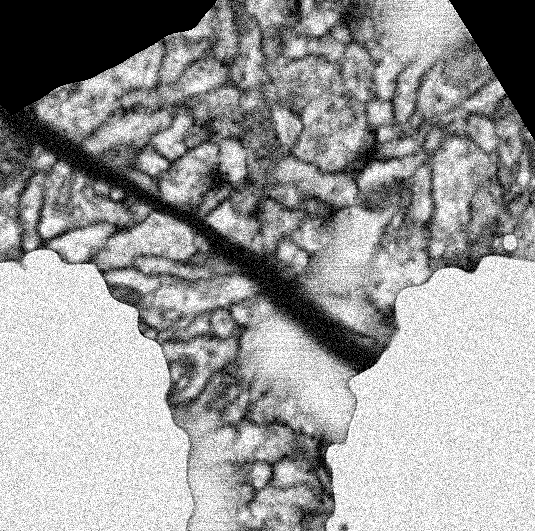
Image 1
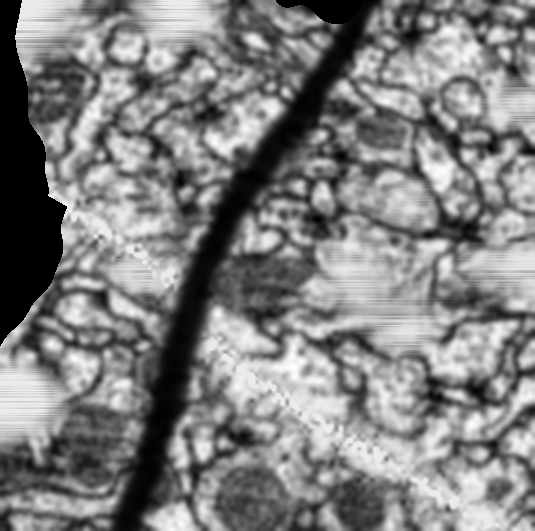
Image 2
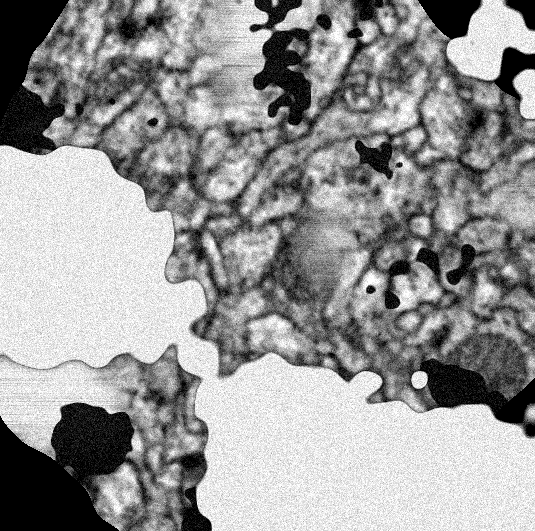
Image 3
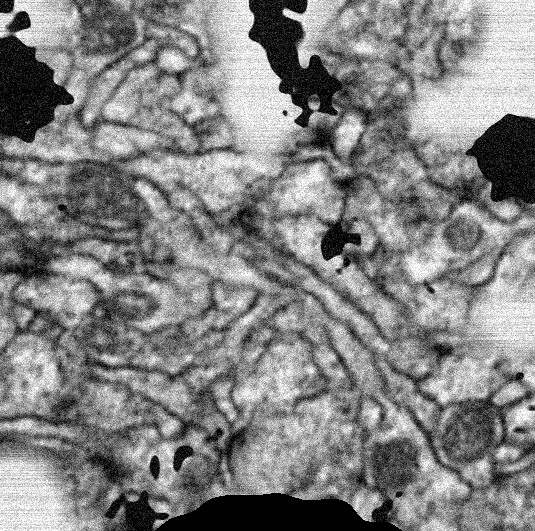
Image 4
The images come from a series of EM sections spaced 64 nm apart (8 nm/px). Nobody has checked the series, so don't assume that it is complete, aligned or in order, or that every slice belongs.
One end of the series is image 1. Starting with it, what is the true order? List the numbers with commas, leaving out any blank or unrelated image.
1, 4, 2, 3

